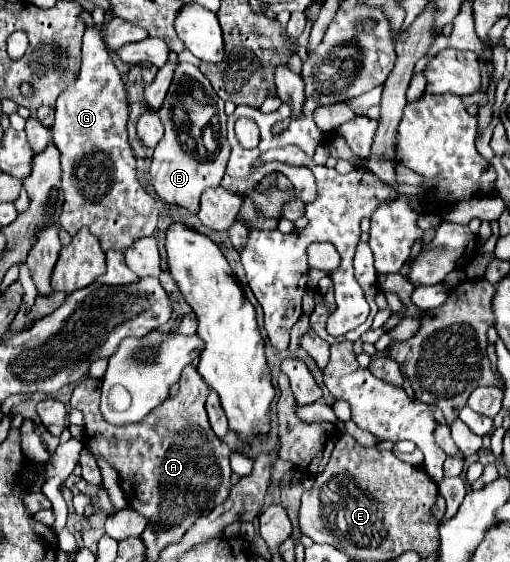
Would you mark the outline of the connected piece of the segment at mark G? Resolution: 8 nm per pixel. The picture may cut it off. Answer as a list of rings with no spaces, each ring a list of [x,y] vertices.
[[[90,24],[82,36],[82,68],[74,84],[70,84],[60,98],[56,100],[56,120],[52,124],[52,142],[60,150],[60,166],[62,166],[62,192],[64,206],[60,214],[60,226],[68,234],[76,234],[82,226],[90,228],[94,236],[98,236],[104,250],[124,250],[134,240],[152,236],[158,222],[158,206],[156,200],[142,188],[136,174],[136,158],[128,144],[128,102],[126,90],[120,80],[120,74],[106,52],[106,46],[100,38],[100,26]]]

